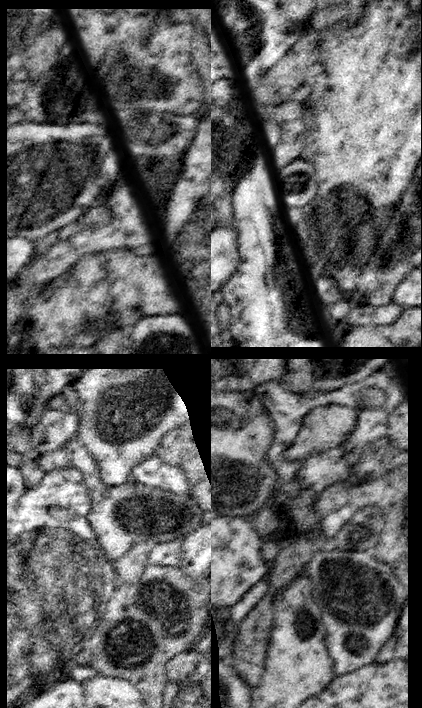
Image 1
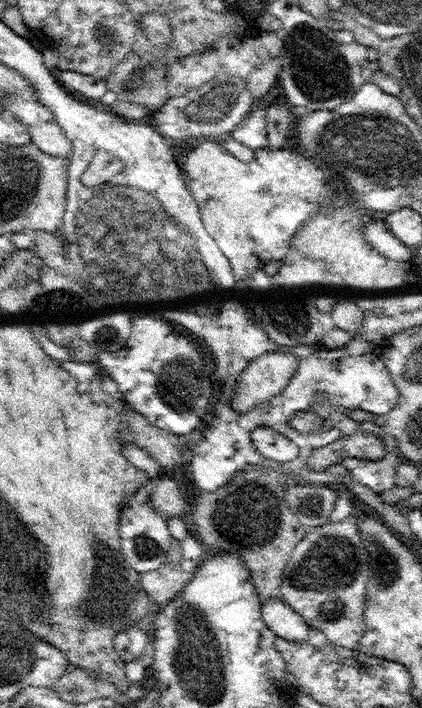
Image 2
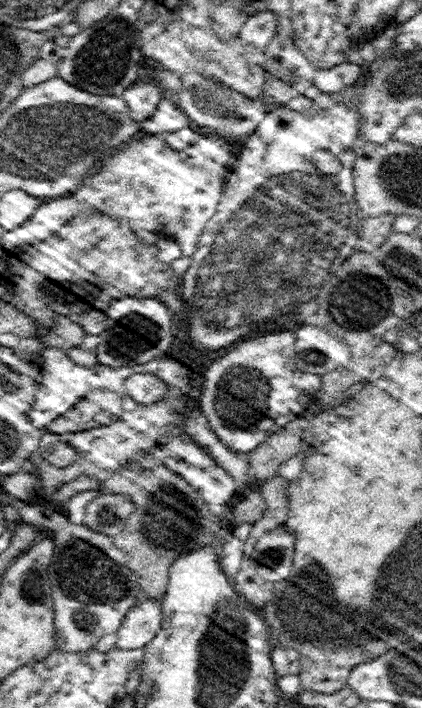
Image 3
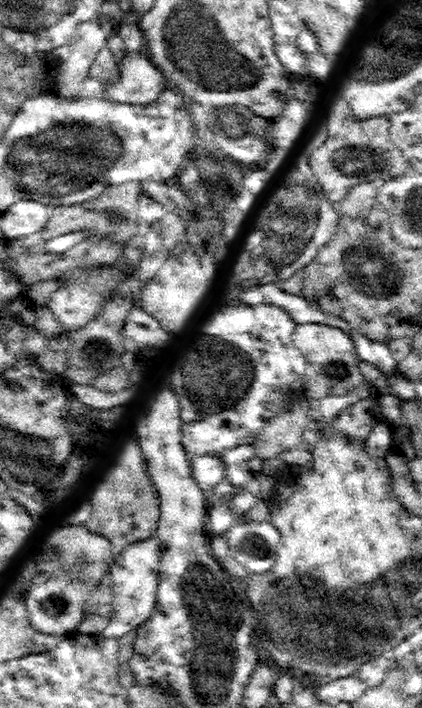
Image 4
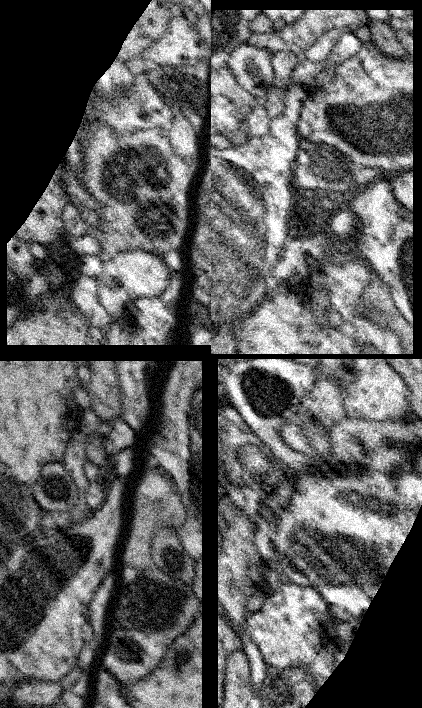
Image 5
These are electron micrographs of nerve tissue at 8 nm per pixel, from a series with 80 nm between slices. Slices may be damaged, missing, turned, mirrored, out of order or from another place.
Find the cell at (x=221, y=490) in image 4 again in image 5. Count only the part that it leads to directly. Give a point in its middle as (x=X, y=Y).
(x=116, y=435)

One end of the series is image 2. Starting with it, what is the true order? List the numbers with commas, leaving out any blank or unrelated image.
2, 3, 1, 5, 4

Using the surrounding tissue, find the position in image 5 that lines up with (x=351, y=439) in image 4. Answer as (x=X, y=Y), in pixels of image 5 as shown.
(x=61, y=329)

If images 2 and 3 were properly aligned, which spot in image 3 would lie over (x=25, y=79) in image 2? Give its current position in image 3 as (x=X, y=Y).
(x=396, y=69)

